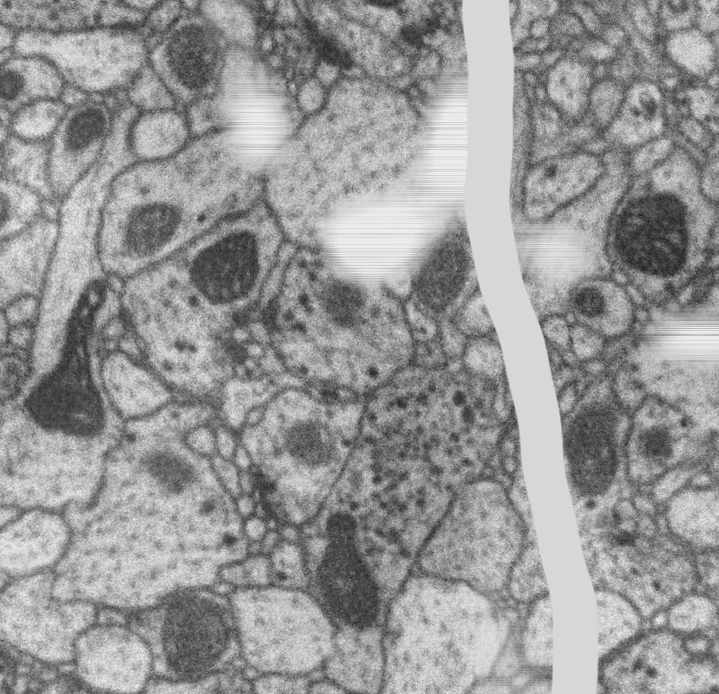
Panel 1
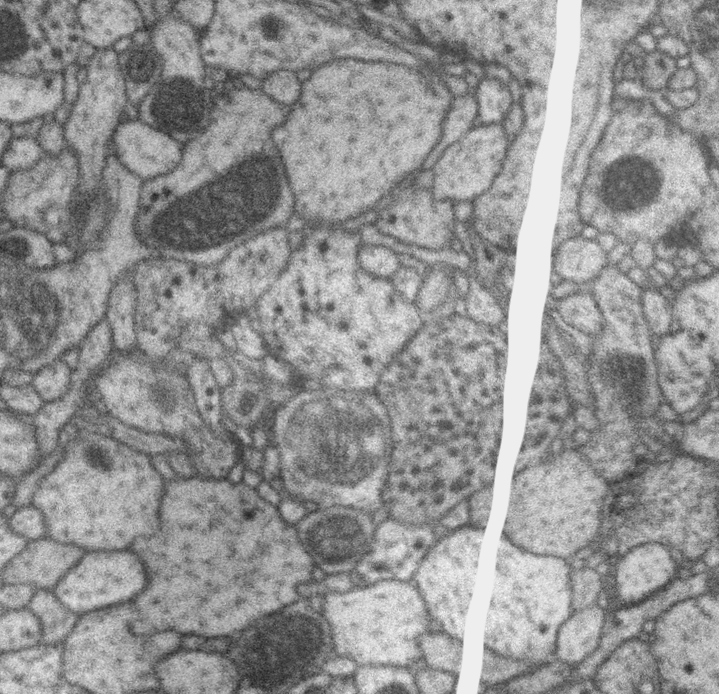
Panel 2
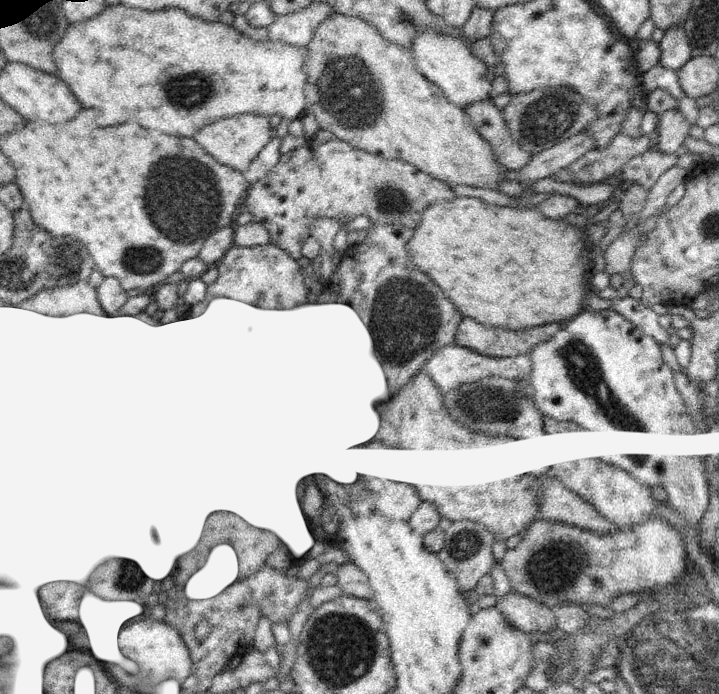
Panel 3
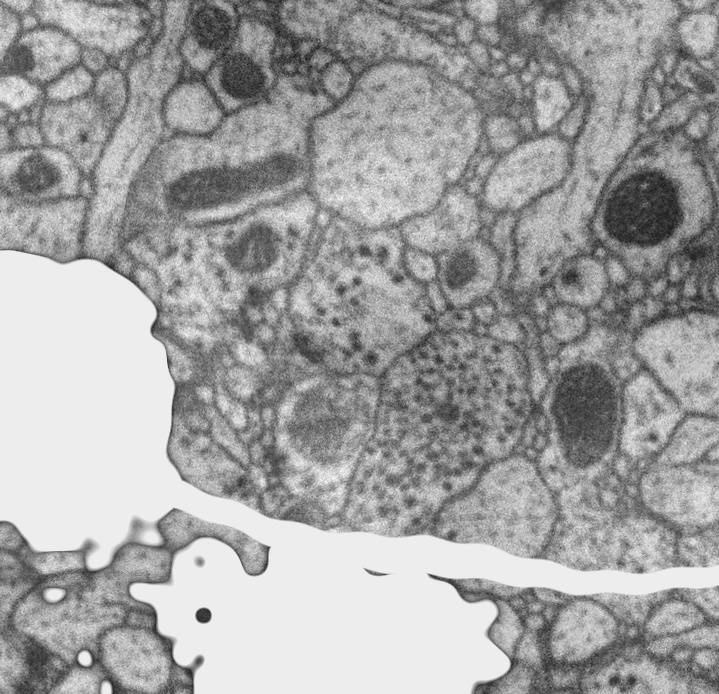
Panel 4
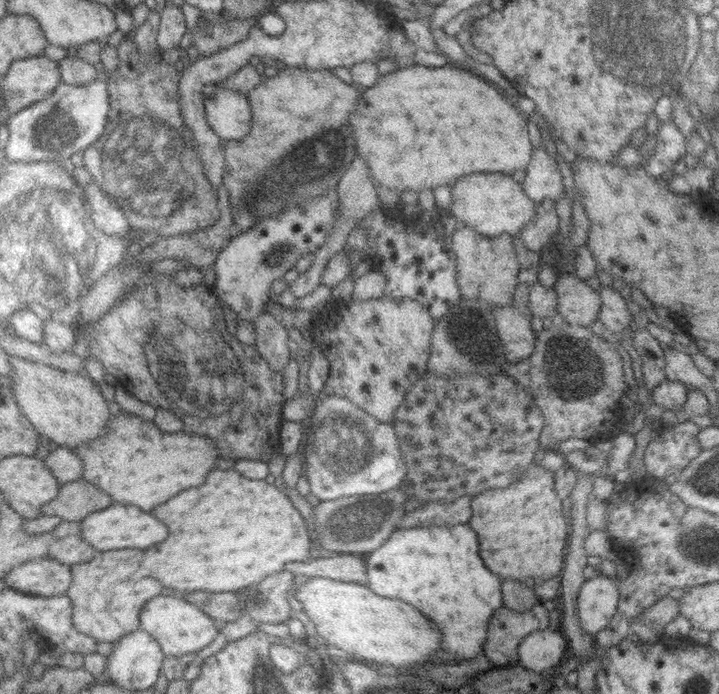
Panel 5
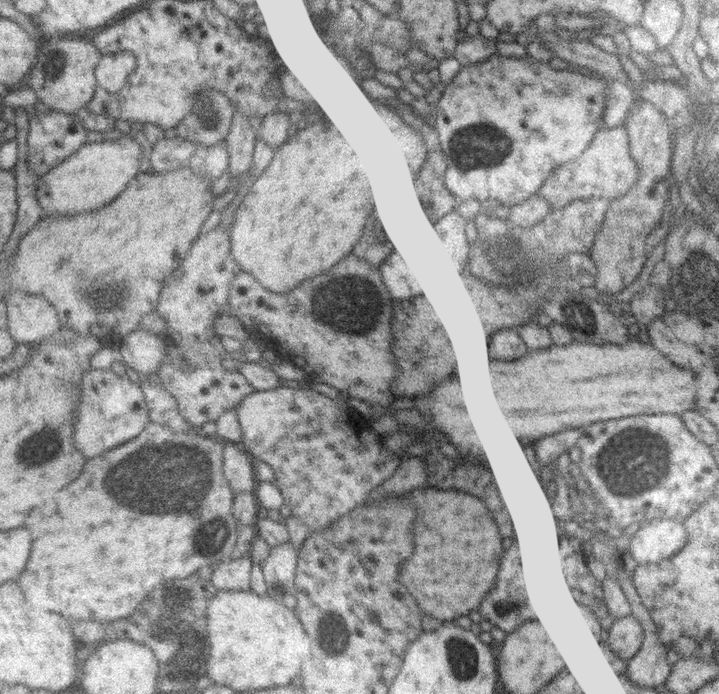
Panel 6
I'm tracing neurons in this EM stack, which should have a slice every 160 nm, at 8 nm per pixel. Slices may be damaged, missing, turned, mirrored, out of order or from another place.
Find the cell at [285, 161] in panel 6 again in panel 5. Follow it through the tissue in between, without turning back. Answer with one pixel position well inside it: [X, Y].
[423, 127]

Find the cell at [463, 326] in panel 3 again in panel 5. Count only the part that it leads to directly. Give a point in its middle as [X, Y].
[488, 267]

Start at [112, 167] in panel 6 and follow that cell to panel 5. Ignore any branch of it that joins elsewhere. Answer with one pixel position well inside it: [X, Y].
[229, 114]

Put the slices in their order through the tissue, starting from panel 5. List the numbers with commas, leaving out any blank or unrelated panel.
5, 2, 4, 1, 3, 6

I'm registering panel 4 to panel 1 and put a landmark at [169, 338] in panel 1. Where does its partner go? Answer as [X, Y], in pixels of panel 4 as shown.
[189, 315]

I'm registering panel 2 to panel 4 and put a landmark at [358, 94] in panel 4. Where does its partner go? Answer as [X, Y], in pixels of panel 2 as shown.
[302, 102]

